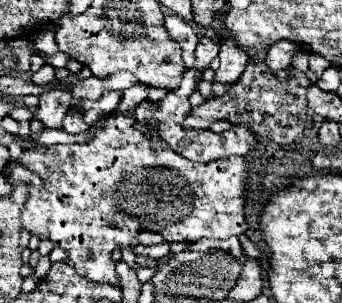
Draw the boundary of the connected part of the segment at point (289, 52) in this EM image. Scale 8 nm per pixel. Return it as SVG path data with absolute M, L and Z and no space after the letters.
M278 40L276 44L270 46L268 56L266 56L266 64L268 64L272 70L286 70L286 68L290 68L290 62L292 62L292 58L294 58L298 52L304 52L304 48L302 48L300 42Z

